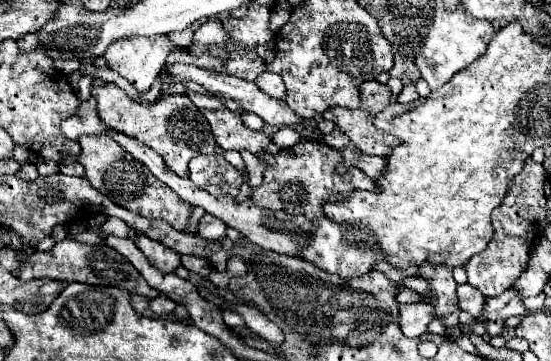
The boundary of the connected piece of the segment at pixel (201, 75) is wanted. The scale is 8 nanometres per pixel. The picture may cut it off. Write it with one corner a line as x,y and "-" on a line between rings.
176,65
174,69
170,69
170,75
168,73
160,73
164,83
172,83
172,81
194,81
202,87
206,87
210,93
218,95
218,97
226,97
226,99
234,99
236,103
240,103
246,111
250,113
256,113
258,117
264,119
266,125
280,125
280,127
298,127
298,125
304,125
306,119
298,117
298,113
294,113
286,101
282,99
274,99
266,93
262,93
256,83
252,81
244,81
244,79
238,79
238,77
230,77
230,75
220,75
220,73
210,73
210,71
204,71
204,69
198,69
198,67
192,67
192,65

